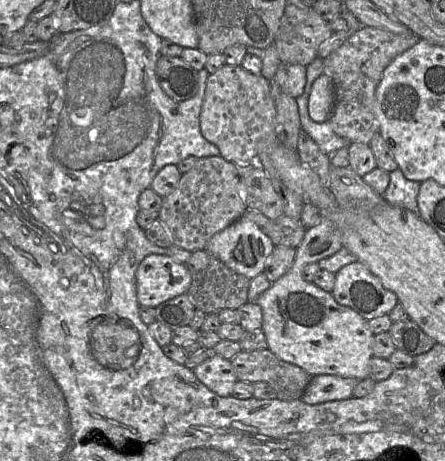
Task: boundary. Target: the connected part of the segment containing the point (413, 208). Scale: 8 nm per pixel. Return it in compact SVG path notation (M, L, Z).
M400 169L389 173L390 182L383 193L383 199L391 205L409 210L419 216L417 196L420 182L408 180Z

